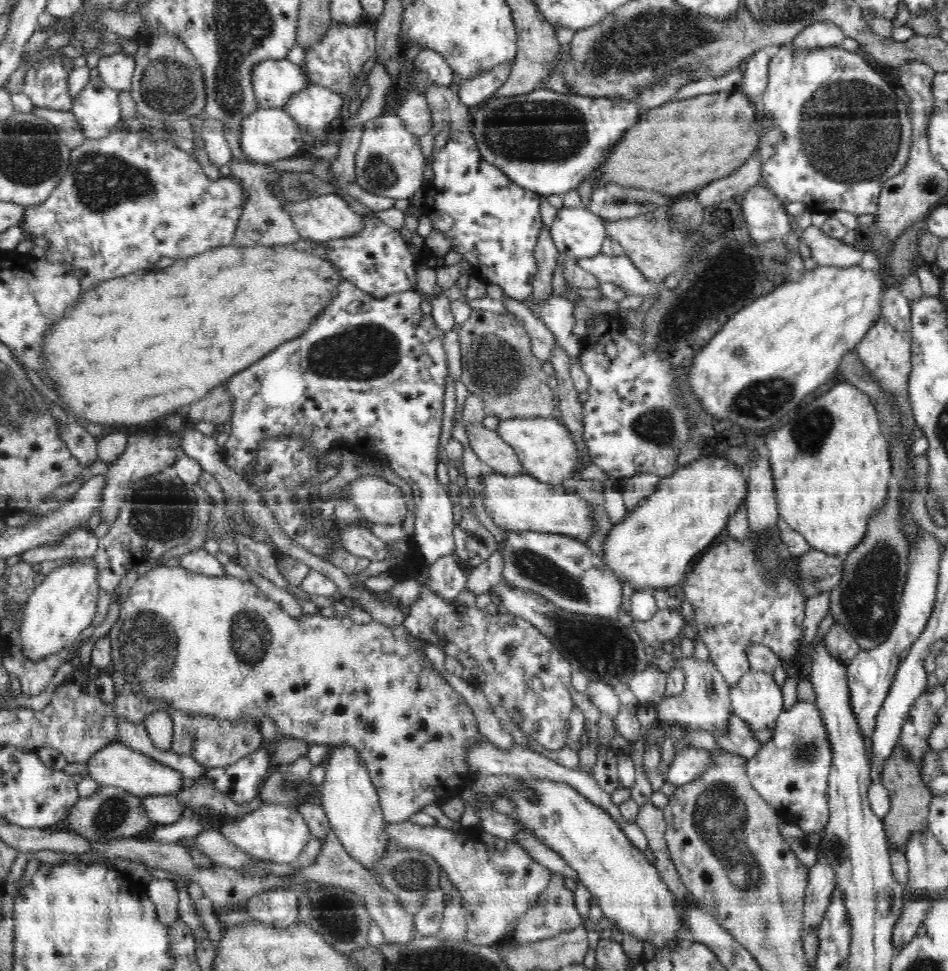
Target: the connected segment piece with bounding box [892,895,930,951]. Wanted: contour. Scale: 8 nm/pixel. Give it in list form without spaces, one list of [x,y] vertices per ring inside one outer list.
[[[926,895],[919,896],[920,906],[914,906],[914,902],[906,903],[902,916],[899,916],[898,922],[893,928],[892,943],[897,951],[900,951],[910,940],[916,936],[918,928],[926,918],[926,912],[930,902],[926,899]]]

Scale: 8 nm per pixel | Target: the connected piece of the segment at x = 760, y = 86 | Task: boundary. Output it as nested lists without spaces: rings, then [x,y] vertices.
[[[764,48],[742,65],[743,78],[738,89],[760,107],[761,98],[767,87],[768,68],[775,50]]]

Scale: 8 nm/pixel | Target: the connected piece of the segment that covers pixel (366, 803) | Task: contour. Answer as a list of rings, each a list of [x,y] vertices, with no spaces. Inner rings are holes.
[[[336,746],[325,762],[325,779],[321,788],[321,805],[332,831],[346,852],[373,874],[375,864],[387,850],[387,822],[383,817],[378,791],[369,777],[368,769],[354,751],[354,746]]]

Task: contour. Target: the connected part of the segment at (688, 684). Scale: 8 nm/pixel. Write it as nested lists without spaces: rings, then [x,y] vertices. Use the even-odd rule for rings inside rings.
[[[670,656],[662,662],[668,662],[672,666],[677,666],[684,671],[685,687],[683,691],[673,697],[663,697],[663,700],[655,705],[657,718],[662,721],[678,722],[681,727],[691,727],[692,729],[706,730],[711,735],[718,736],[724,734],[727,729],[728,719],[732,716],[730,689],[722,673],[718,671],[716,665],[706,659],[702,661],[696,657],[684,657],[677,662],[670,660]]]

